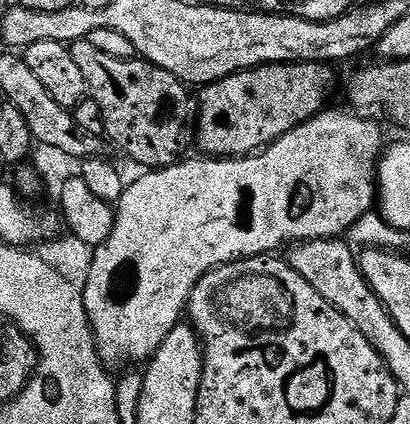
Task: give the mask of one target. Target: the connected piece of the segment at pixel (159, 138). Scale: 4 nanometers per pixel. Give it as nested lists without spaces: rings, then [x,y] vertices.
[[[87,40],[71,43],[70,49],[79,70],[82,71],[82,77],[86,79],[88,97],[95,100],[98,108],[102,108],[104,134],[113,143],[116,141],[138,165],[144,166],[140,168],[174,166],[181,161],[182,156],[187,155],[184,153],[187,152],[188,145],[193,145],[194,142],[194,98],[187,94],[189,91],[185,83],[149,62],[110,56],[102,52],[102,48],[94,48],[94,44]]]

